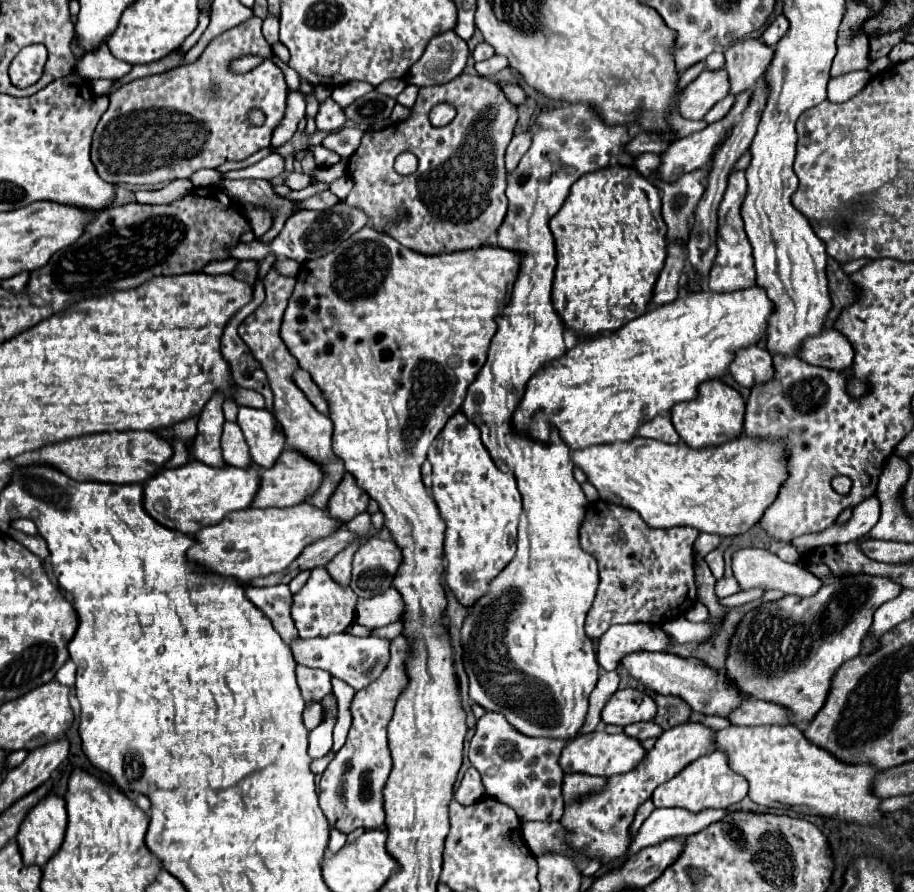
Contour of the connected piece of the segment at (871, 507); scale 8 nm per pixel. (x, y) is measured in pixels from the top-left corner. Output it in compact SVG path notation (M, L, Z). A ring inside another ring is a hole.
M873 496L865 502L861 502L859 506L855 506L853 516L847 524L841 524L841 526L833 524L825 532L799 536L799 538L791 540L791 546L795 546L795 548L817 548L817 546L827 546L827 544L835 544L835 542L857 540L857 538L869 534L869 530L877 524L879 506L881 506L879 500Z

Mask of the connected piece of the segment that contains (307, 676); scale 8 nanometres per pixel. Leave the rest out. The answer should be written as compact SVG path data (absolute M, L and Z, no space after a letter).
M297 664L295 674L297 674L297 684L299 684L301 694L303 694L307 704L319 702L325 694L331 692L331 676L329 676L329 672L313 670L313 668Z

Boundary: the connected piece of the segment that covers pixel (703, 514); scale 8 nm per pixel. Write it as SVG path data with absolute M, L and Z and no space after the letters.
M635 436L631 442L615 442L615 444L597 444L597 446L591 446L591 448L579 448L579 450L571 450L571 458L575 462L575 466L579 466L585 474L587 474L587 480L597 488L599 496L611 504L619 504L619 506L627 506L635 512L639 512L639 516L647 522L647 526L651 528L671 528L671 526L691 526L691 528L697 528L699 532L711 532L711 534L717 534L717 536L733 536L733 534L739 534L739 532L745 532L749 530L765 512L765 508L775 500L777 492L779 492L779 486L783 484L783 480L787 478L787 468L785 468L785 456L783 456L785 448L775 444L775 442L769 442L769 440L753 440L753 438L747 438L747 436L739 436L731 442L725 442L721 446L715 446L715 448L701 448L701 450L693 450L689 448L685 442L679 442L679 444L665 444L665 442L657 442L657 440L651 440L651 438L639 438Z

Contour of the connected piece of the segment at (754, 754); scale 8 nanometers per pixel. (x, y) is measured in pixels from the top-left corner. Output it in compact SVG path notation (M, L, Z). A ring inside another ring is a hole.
M729 726L715 734L715 748L721 748L729 756L733 772L741 774L749 782L749 798L767 808L787 808L795 814L819 814L853 824L877 824L883 820L879 810L881 800L871 796L871 780L879 774L873 764L843 764L835 760L827 750L811 744L803 732L793 726Z

